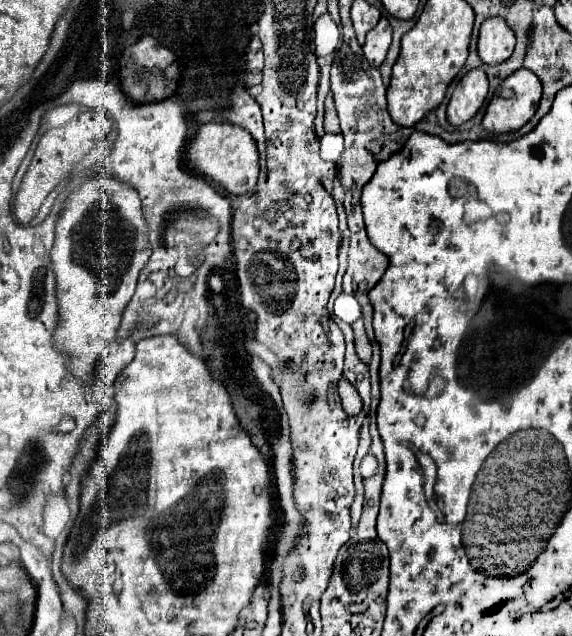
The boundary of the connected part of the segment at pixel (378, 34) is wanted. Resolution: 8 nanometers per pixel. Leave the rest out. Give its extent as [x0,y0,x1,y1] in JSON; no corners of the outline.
[363,18,391,68]

